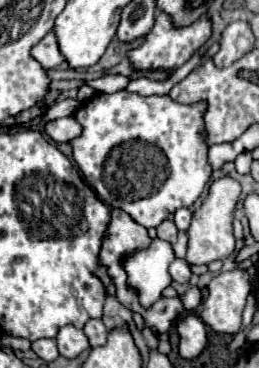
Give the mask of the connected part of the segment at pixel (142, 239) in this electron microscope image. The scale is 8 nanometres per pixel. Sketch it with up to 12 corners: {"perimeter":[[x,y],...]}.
{"perimeter":[[112,209],[100,261],[116,283],[120,301],[120,261],[146,249],[146,227],[126,211]]}

